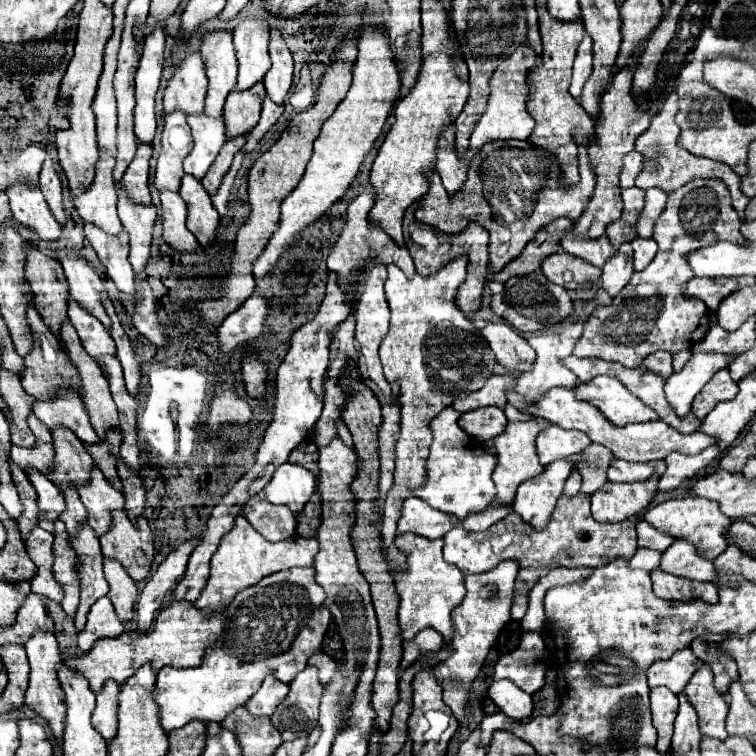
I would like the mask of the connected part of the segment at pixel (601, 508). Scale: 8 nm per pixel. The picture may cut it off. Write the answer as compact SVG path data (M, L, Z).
M653 474L647 482L615 484L607 482L591 496L591 514L599 522L619 522L641 512L655 496L659 476Z

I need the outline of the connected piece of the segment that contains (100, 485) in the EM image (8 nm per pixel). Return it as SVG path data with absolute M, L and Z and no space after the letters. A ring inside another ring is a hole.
M97 466L89 472L89 482L75 486L81 502L87 508L87 522L97 536L105 534L107 524L111 522L111 510L123 508L123 494L111 486L109 480L101 474Z

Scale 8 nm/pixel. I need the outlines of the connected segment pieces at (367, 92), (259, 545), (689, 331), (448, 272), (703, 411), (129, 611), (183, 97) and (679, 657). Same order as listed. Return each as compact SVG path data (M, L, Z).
M365 24L359 38L359 56L353 66L353 86L349 88L343 102L325 120L313 148L313 156L307 164L307 170L297 184L295 190L281 202L281 218L279 226L267 242L261 256L253 262L253 278L261 280L271 274L277 260L287 254L293 246L295 236L301 234L307 226L319 220L351 186L357 170L365 158L365 154L373 148L377 136L381 134L387 116L391 114L401 92L401 72L399 64L393 58L391 42L385 26L381 24Z
M237 516L233 528L221 538L219 548L211 558L211 576L207 586L201 590L201 596L195 600L195 608L203 612L223 612L233 602L237 592L257 584L261 578L293 566L313 566L317 550L319 544L315 538L293 536L281 542L267 542L243 516Z
M695 178L695 180L687 182L685 186L669 192L667 206L653 228L653 240L659 244L657 256L651 260L651 264L645 270L633 272L629 284L615 296L615 306L611 306L611 310L599 310L599 314L591 314L591 318L585 322L581 338L577 340L577 344L573 348L573 354L581 356L581 358L587 356L587 358L611 360L611 362L619 362L619 364L631 368L631 366L639 366L649 354L653 354L657 350L667 350L667 352L675 354L675 352L679 352L683 348L691 348L695 342L699 342L705 336L705 332L709 330L711 318L709 318L709 310L703 302L693 300L693 298L687 300L683 296L683 282L687 282L693 276L685 264L687 250L695 250L695 246L707 246L707 242L719 242L719 240L745 242L745 246L749 246L751 242L741 234L739 228L741 228L741 220L731 206L731 196L729 196L729 190L723 180Z
M459 256L429 276L415 274L409 280L401 268L397 268L395 264L387 264L389 276L385 280L385 296L391 308L391 326L379 346L379 356L381 356L383 370L385 370L385 378L401 386L401 392L399 392L401 436L395 446L397 460L395 460L394 483L385 500L383 528L381 528L383 544L387 550L391 550L391 558L399 558L391 542L397 536L395 532L397 532L397 520L401 516L402 504L406 498L412 496L415 488L425 482L425 460L427 460L429 444L431 444L429 422L435 418L435 414L439 414L447 406L447 402L451 402L451 398L463 398L463 394L483 388L485 380L493 376L491 366L495 366L495 356L491 354L489 346L485 346L483 336L477 336L479 332L475 330L475 326L465 318L465 314L455 304L457 288L465 280L465 268L467 268L467 256Z
M723 368L723 370L719 370L719 372L705 384L705 388L695 396L691 412L693 412L699 420L703 420L719 402L725 402L725 400L735 398L737 390L739 390L739 388L737 388L737 382L731 380L729 370Z
M105 558L105 578L109 582L109 600L115 606L117 616L125 622L133 618L133 604L137 598L137 582L127 574L127 570L115 560L115 558Z
M189 52L175 68L173 78L165 88L165 112L183 110L185 114L199 114L207 94L207 74L201 52Z
M689 648L677 650L671 658L657 660L649 666L647 670L649 688L667 686L671 692L679 694L687 686L691 676L699 670L699 666L703 666L703 662Z

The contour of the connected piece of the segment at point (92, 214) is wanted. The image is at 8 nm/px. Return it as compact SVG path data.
M99 150L93 182L83 192L73 196L73 204L85 222L93 222L103 230L109 230L109 234L119 234L123 226L117 216L117 198L111 176L113 166L115 166L115 154Z

